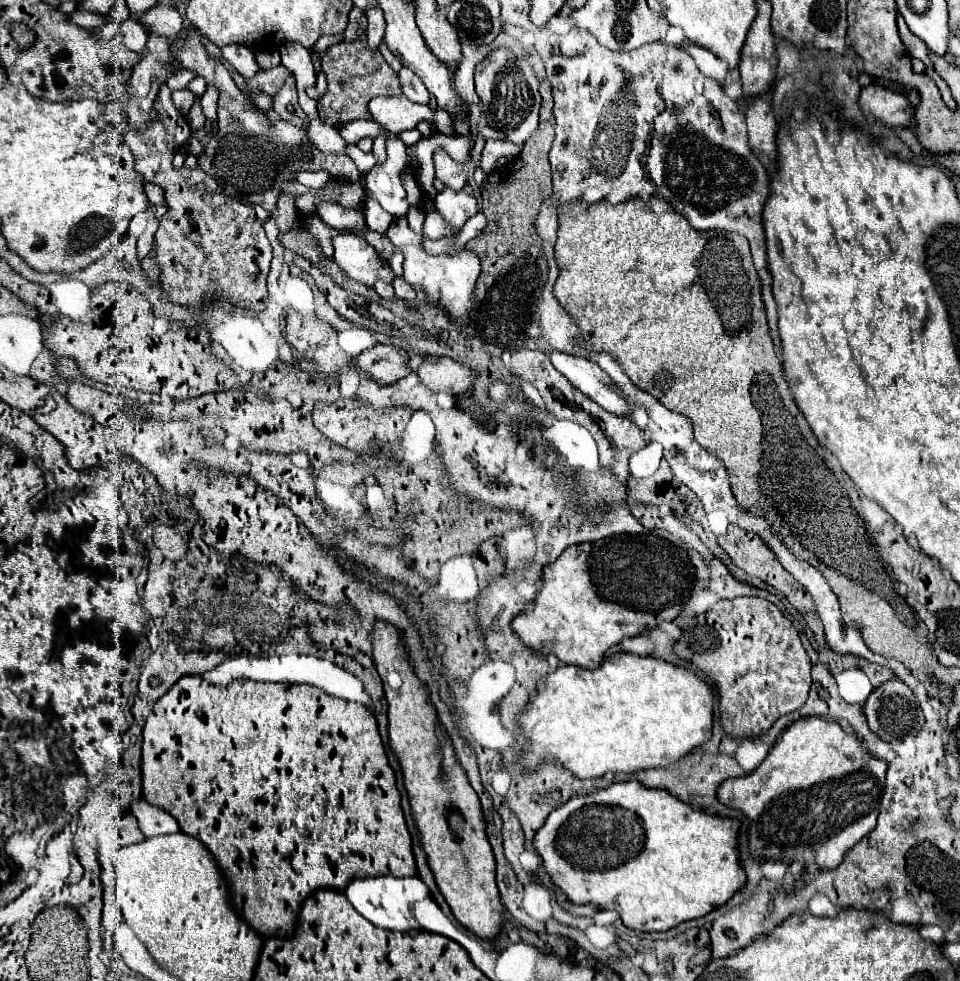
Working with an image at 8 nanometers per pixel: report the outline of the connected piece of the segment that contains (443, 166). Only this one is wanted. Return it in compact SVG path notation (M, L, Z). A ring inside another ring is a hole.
M445 150L435 152L435 172L437 178L453 190L461 190L467 184L465 166L461 162L455 162Z

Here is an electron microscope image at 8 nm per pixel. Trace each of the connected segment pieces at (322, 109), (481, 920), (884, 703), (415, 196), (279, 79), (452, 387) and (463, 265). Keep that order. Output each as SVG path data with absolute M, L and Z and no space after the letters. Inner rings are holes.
M365 34L353 42L339 42L329 46L327 54L321 58L321 66L327 76L327 92L317 100L317 110L319 118L333 128L341 128L353 120L371 120L367 104L375 96L401 94L399 74L385 62L379 50L367 48Z
M377 620L371 638L373 660L389 702L389 746L403 770L405 790L429 868L455 918L479 938L495 938L503 922L503 906L495 884L495 858L485 834L479 796L457 762L453 742L429 698L429 688L413 672L399 630Z
M891 678L885 684L881 684L879 688L875 688L871 692L871 696L865 700L863 710L865 710L871 730L875 730L875 734L879 734L887 742L893 738L903 738L907 734L917 734L925 722L919 702L915 702L911 688L905 682L901 682L899 678Z
M407 148L407 166L401 172L401 180L403 180L403 188L407 192L407 202L409 202L411 208L415 208L421 200L421 188L415 182L415 176L413 176L413 162L415 162L415 156L413 156L411 148Z
M279 64L271 70L261 70L253 80L247 80L247 86L253 90L263 90L269 96L275 96L287 76L291 76L291 72L283 64Z
M427 356L419 364L417 374L423 384L433 392L449 392L455 396L471 390L473 380L477 376L475 370L447 356Z
M399 218L393 222L386 236L389 240L400 248L404 254L403 266L405 266L405 280L415 286L417 290L425 290L427 294L427 302L431 304L441 304L449 310L451 318L457 322L457 324L463 324L467 322L467 312L471 310L471 294L473 294L473 288L475 288L475 282L479 278L479 272L481 272L481 266L479 266L479 258L477 254L469 252L469 250L459 250L455 254L437 254L437 256L431 256L423 250L423 236L421 234L415 234L408 225L407 219ZM404 231L407 232L407 242L404 241Z

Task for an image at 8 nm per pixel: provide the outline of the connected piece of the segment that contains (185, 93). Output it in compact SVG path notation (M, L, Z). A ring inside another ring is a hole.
M175 90L175 92L173 92L173 102L175 102L175 106L177 106L179 112L187 114L187 110L189 110L191 104L193 104L193 94L191 94L189 90Z

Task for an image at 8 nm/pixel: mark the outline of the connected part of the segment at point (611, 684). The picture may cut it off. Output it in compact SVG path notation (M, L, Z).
M613 648L607 652L607 658L603 658L603 666L599 666L599 670L587 670L581 666L571 666L571 664L559 666L555 672L551 672L547 676L545 688L541 688L531 698L527 710L521 712L517 720L519 720L523 734L529 738L529 746L525 748L523 758L519 760L525 768L535 768L539 764L539 760L549 760L549 762L565 764L571 772L579 774L579 778L597 778L607 772L637 772L637 770L645 770L645 768L667 768L669 764L691 754L697 746L705 744L711 738L711 730L713 730L713 692L705 680L701 680L697 674L693 674L691 670L687 670L683 666L673 666L673 664L653 658L653 656L637 656L637 654L627 654L627 652Z

